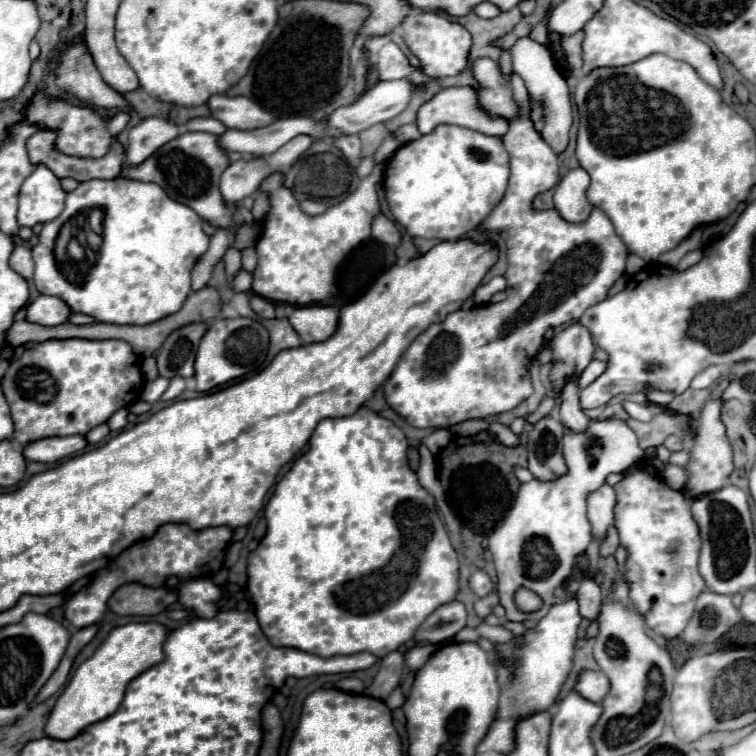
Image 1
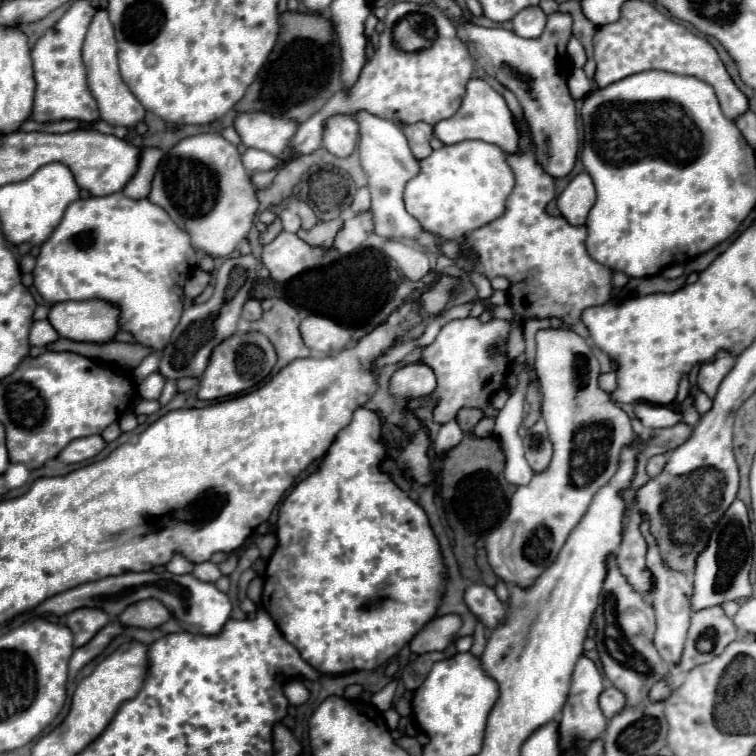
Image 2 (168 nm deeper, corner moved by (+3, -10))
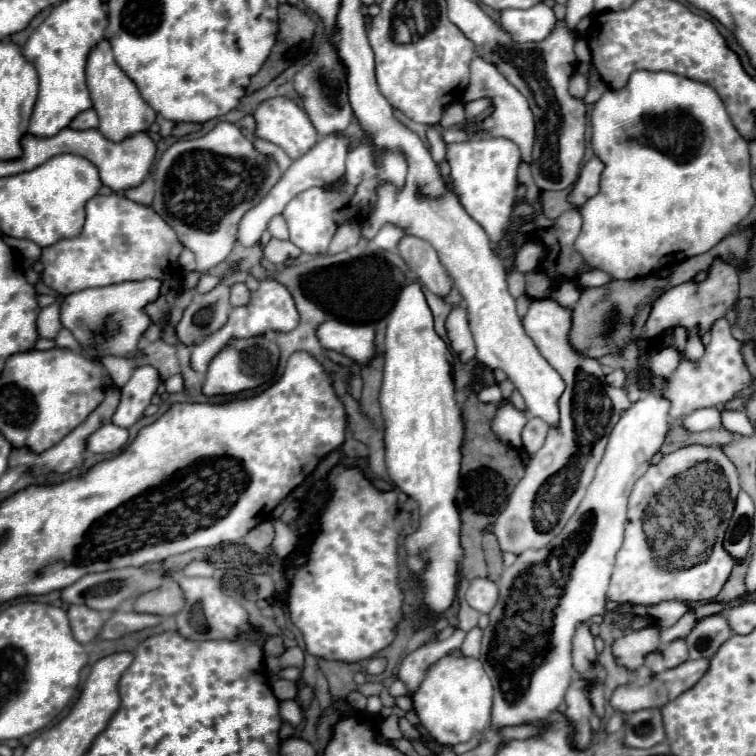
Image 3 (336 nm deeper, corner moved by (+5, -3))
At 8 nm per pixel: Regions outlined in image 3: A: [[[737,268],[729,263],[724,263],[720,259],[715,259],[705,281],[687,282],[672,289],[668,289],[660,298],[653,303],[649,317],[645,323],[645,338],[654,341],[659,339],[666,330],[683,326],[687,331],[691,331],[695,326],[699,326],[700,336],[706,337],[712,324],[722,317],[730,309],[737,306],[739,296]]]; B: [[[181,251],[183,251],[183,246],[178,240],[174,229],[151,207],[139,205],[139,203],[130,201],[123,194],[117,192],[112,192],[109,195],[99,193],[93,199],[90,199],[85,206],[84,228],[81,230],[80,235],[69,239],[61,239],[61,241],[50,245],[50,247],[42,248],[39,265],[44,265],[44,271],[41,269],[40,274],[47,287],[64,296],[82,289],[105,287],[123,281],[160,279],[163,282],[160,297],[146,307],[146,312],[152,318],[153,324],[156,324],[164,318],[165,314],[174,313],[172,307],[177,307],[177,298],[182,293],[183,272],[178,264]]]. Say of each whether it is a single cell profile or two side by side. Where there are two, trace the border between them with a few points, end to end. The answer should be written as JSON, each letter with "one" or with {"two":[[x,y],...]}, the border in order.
{"A":"one","B":"one"}

